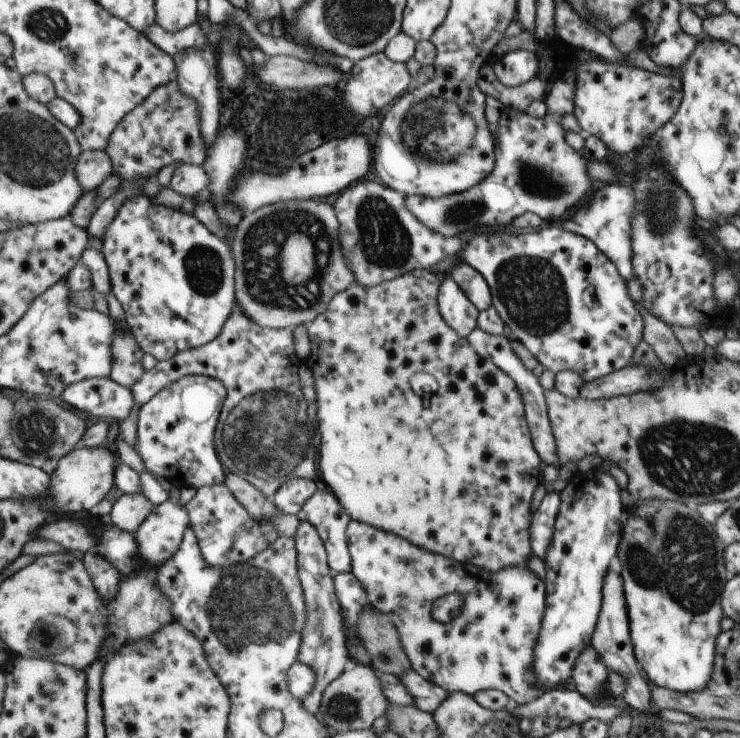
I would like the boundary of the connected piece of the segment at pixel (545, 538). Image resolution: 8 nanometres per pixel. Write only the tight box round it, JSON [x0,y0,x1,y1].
[531,490,560,560]

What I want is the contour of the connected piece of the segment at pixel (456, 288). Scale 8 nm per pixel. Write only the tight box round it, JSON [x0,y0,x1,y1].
[438,277,480,338]

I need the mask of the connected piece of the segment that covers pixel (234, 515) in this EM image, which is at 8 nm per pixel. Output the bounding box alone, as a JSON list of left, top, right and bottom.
[186,483,270,568]

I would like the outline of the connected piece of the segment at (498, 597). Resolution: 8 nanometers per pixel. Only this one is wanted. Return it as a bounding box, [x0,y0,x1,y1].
[336,520,548,705]

